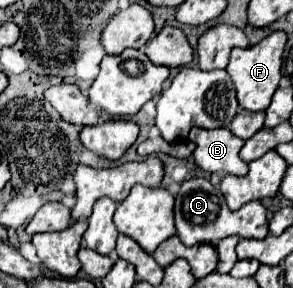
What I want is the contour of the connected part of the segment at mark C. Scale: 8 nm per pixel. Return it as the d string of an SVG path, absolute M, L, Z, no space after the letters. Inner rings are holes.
M190 178L182 182L180 192L176 196L176 206L174 206L174 224L176 224L178 238L186 246L216 244L218 240L228 236L256 238L256 240L262 240L268 236L268 218L262 202L258 200L248 202L240 210L232 212L228 210L222 192L216 186L212 186L206 178Z

